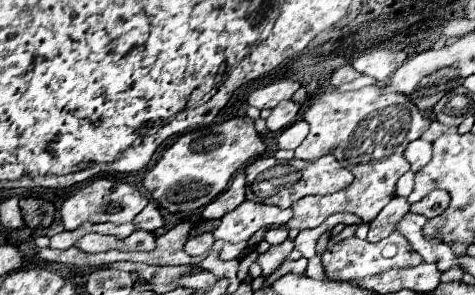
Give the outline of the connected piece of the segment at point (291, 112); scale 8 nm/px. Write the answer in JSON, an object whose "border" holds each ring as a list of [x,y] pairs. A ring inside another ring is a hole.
{"border":[[[282,100],[276,108],[272,108],[270,116],[266,118],[266,126],[268,126],[268,130],[276,132],[276,130],[282,130],[282,128],[290,126],[290,124],[296,120],[298,110],[300,110],[300,106],[294,104],[292,100]]]}

